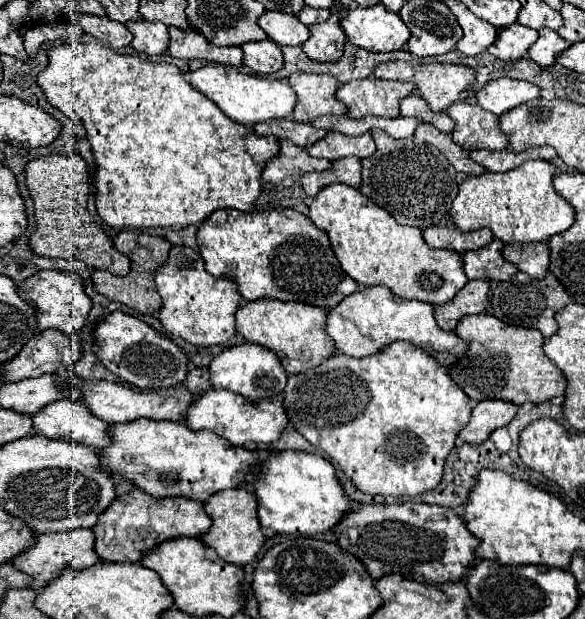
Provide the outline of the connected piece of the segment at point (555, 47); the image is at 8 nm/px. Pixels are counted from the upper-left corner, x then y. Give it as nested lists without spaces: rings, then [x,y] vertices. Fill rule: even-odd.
[[[541,28],[537,42],[529,48],[529,58],[535,60],[537,64],[551,66],[555,62],[555,56],[567,48],[569,48],[569,42],[563,40],[555,30]]]

